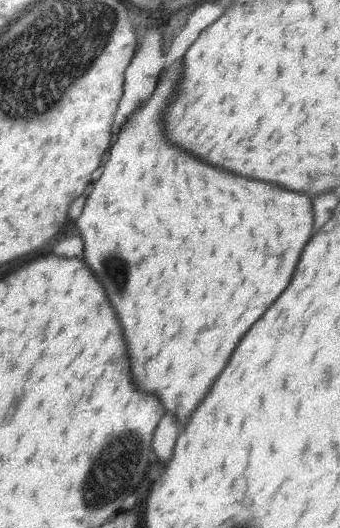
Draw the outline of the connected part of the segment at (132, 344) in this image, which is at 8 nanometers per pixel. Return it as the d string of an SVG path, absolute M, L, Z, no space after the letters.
M183 58L177 59L175 64L165 70L162 75L163 80L159 80L159 84L155 86L149 100L143 102L123 122L115 145L109 149L109 160L105 163L99 179L93 183L93 191L87 197L81 215L75 220L75 226L79 228L79 234L83 236L83 257L85 257L87 265L91 265L91 269L95 269L95 275L99 277L99 281L103 281L103 289L107 289L107 299L111 301L111 305L115 305L121 325L125 329L125 339L127 339L127 349L131 353L131 367L133 367L137 390L149 391L149 394L157 393L163 408L165 408L165 413L173 414L179 420L181 427L185 427L185 424L189 422L191 413L211 390L211 386L217 380L219 373L223 371L223 367L227 366L229 357L239 344L237 341L241 341L243 333L267 311L267 307L275 301L275 297L279 297L279 293L283 293L283 289L289 285L295 265L299 263L301 251L311 238L311 229L313 229L313 207L311 207L309 195L305 195L301 191L283 189L275 183L265 185L265 181L261 181L261 179L241 177L241 175L235 175L233 171L221 169L217 165L203 163L189 151L183 151L167 141L163 114L171 105L169 101L175 99L177 85L183 78L183 61Z

